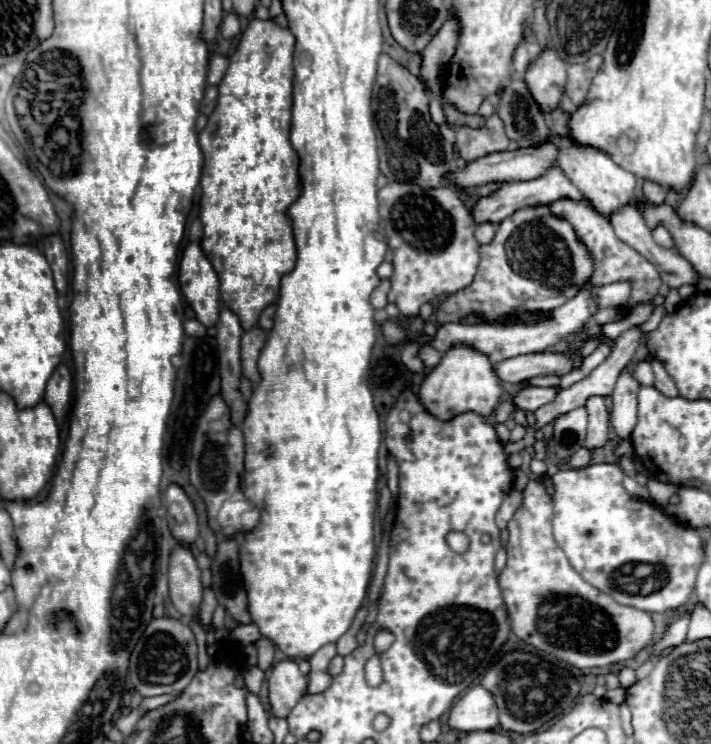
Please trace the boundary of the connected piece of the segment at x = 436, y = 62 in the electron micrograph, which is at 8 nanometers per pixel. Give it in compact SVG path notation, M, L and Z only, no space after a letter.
M450 16L444 26L438 30L438 34L428 42L428 46L422 50L422 78L430 84L432 94L440 96L442 84L438 78L440 66L448 64L452 54L456 52L460 38L460 20L456 16Z

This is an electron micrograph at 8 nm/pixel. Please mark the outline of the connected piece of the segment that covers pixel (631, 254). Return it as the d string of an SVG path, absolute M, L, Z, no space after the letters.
M558 200L558 202L554 202L550 206L550 210L558 218L564 218L564 220L568 220L572 224L572 228L576 230L578 240L586 246L588 254L592 256L594 272L592 272L592 276L588 280L592 286L598 288L598 286L606 286L606 284L622 282L622 280L632 282L632 292L630 292L628 304L598 308L598 312L594 314L594 318L598 322L618 322L624 316L628 316L638 304L648 304L658 294L658 288L660 288L662 280L660 280L660 274L658 274L656 266L652 266L652 262L648 262L648 258L644 258L640 252L636 252L634 248L630 248L628 244L618 240L614 230L612 230L612 226L608 224L608 220L604 220L598 212L590 210L588 206L584 206L580 202L574 202L574 200Z

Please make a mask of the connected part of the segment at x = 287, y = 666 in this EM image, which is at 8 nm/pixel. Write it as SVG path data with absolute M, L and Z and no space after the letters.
M282 660L272 668L268 678L268 692L270 692L270 706L274 716L286 718L296 702L306 694L308 680L298 670L294 660Z

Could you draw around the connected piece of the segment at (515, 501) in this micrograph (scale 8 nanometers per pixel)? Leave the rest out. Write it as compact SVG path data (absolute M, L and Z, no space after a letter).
M512 490L512 492L504 498L504 502L502 502L502 506L500 506L498 514L496 514L496 524L498 524L498 526L506 526L506 524L510 522L512 514L520 508L520 502L522 502L522 492Z

